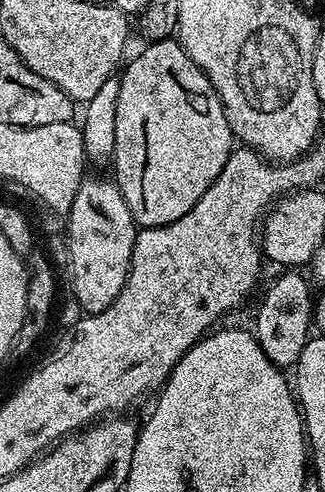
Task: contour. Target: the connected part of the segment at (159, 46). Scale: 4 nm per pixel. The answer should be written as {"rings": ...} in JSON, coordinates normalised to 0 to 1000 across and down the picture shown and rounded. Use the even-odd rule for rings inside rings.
{"rings":[[[511,79],[449,89],[443,96],[449,100],[397,134],[388,130],[366,148],[372,175],[366,177],[363,215],[354,228],[354,295],[342,343],[360,350],[354,354],[360,378],[378,404],[391,404],[391,421],[403,421],[403,437],[422,447],[425,459],[462,465],[514,453],[538,453],[538,445],[563,445],[563,437],[575,437],[575,429],[588,429],[588,421],[600,421],[600,413],[612,413],[612,404],[625,404],[637,380],[649,380],[649,372],[662,372],[662,364],[686,348],[708,311],[717,309],[723,280],[698,250],[686,209],[674,201],[649,161],[637,161],[637,152],[625,152],[625,144],[594,126],[588,112],[575,112],[575,104],[563,104],[557,89],[538,79]]]}

